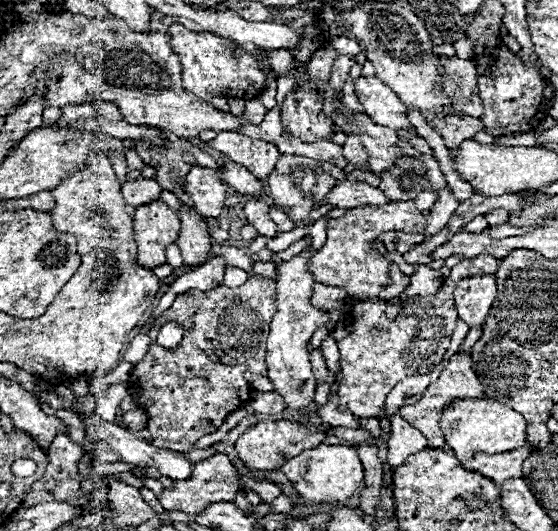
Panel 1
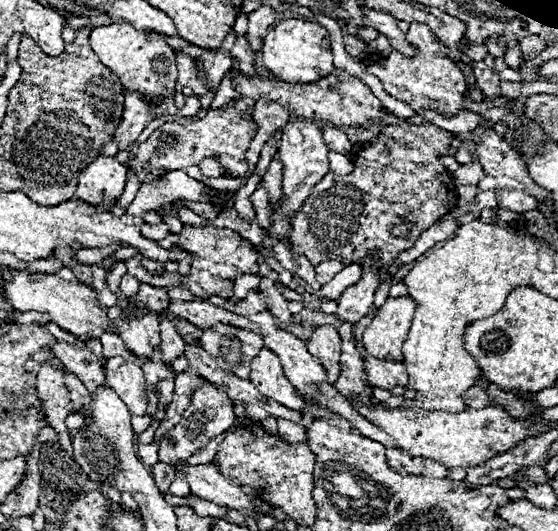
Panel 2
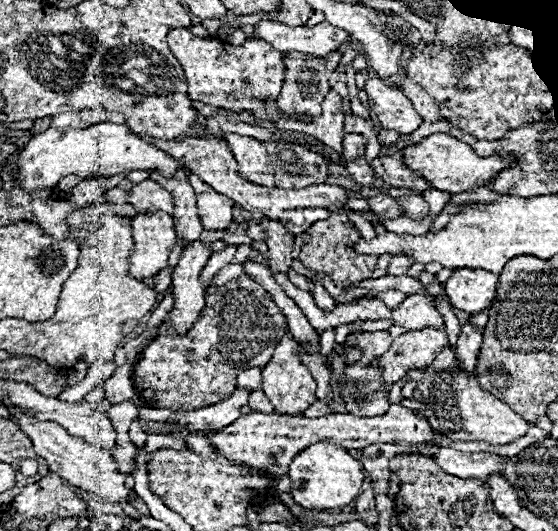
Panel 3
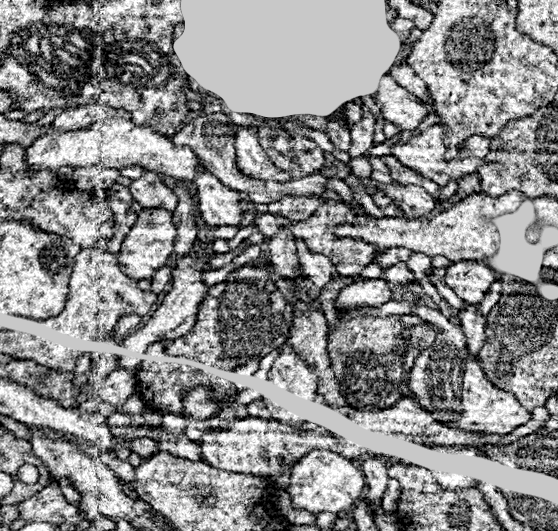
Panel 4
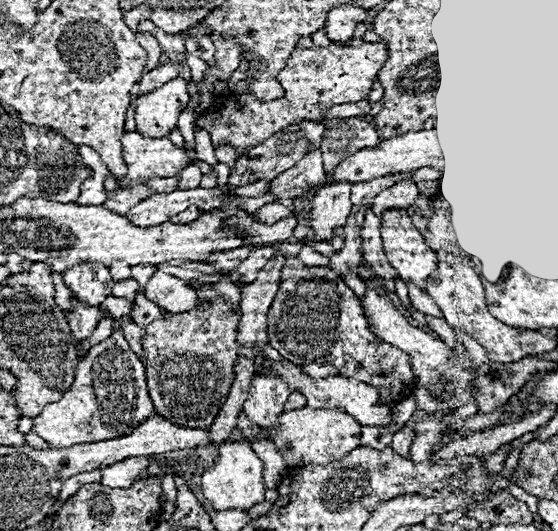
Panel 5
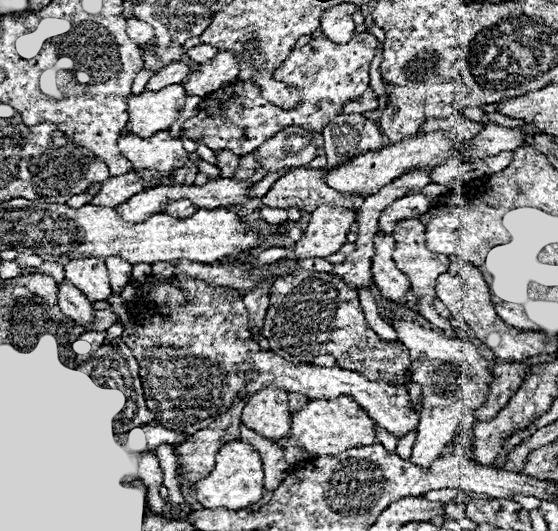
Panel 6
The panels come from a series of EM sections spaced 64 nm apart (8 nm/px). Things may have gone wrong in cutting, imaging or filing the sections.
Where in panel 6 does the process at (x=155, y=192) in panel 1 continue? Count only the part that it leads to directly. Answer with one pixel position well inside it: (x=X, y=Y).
(x=413, y=206)

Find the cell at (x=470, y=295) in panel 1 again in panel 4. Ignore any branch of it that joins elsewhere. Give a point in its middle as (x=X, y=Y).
(x=468, y=281)

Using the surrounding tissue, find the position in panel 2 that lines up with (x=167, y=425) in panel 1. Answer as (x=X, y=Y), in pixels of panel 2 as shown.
(x=433, y=147)

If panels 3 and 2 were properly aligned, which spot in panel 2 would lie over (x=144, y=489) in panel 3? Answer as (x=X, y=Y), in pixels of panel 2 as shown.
(x=474, y=92)

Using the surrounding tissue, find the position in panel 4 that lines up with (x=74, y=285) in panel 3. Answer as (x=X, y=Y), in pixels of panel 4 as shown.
(x=75, y=280)

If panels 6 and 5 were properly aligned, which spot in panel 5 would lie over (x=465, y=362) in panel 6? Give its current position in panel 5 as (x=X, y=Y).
(x=461, y=363)

